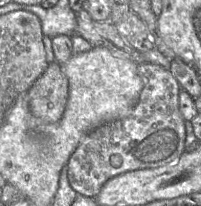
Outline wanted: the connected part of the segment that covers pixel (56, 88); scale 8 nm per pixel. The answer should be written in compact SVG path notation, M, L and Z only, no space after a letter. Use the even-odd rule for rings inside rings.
M53 61L27 90L30 112L43 122L58 122L64 114L68 95L68 80L61 65Z

